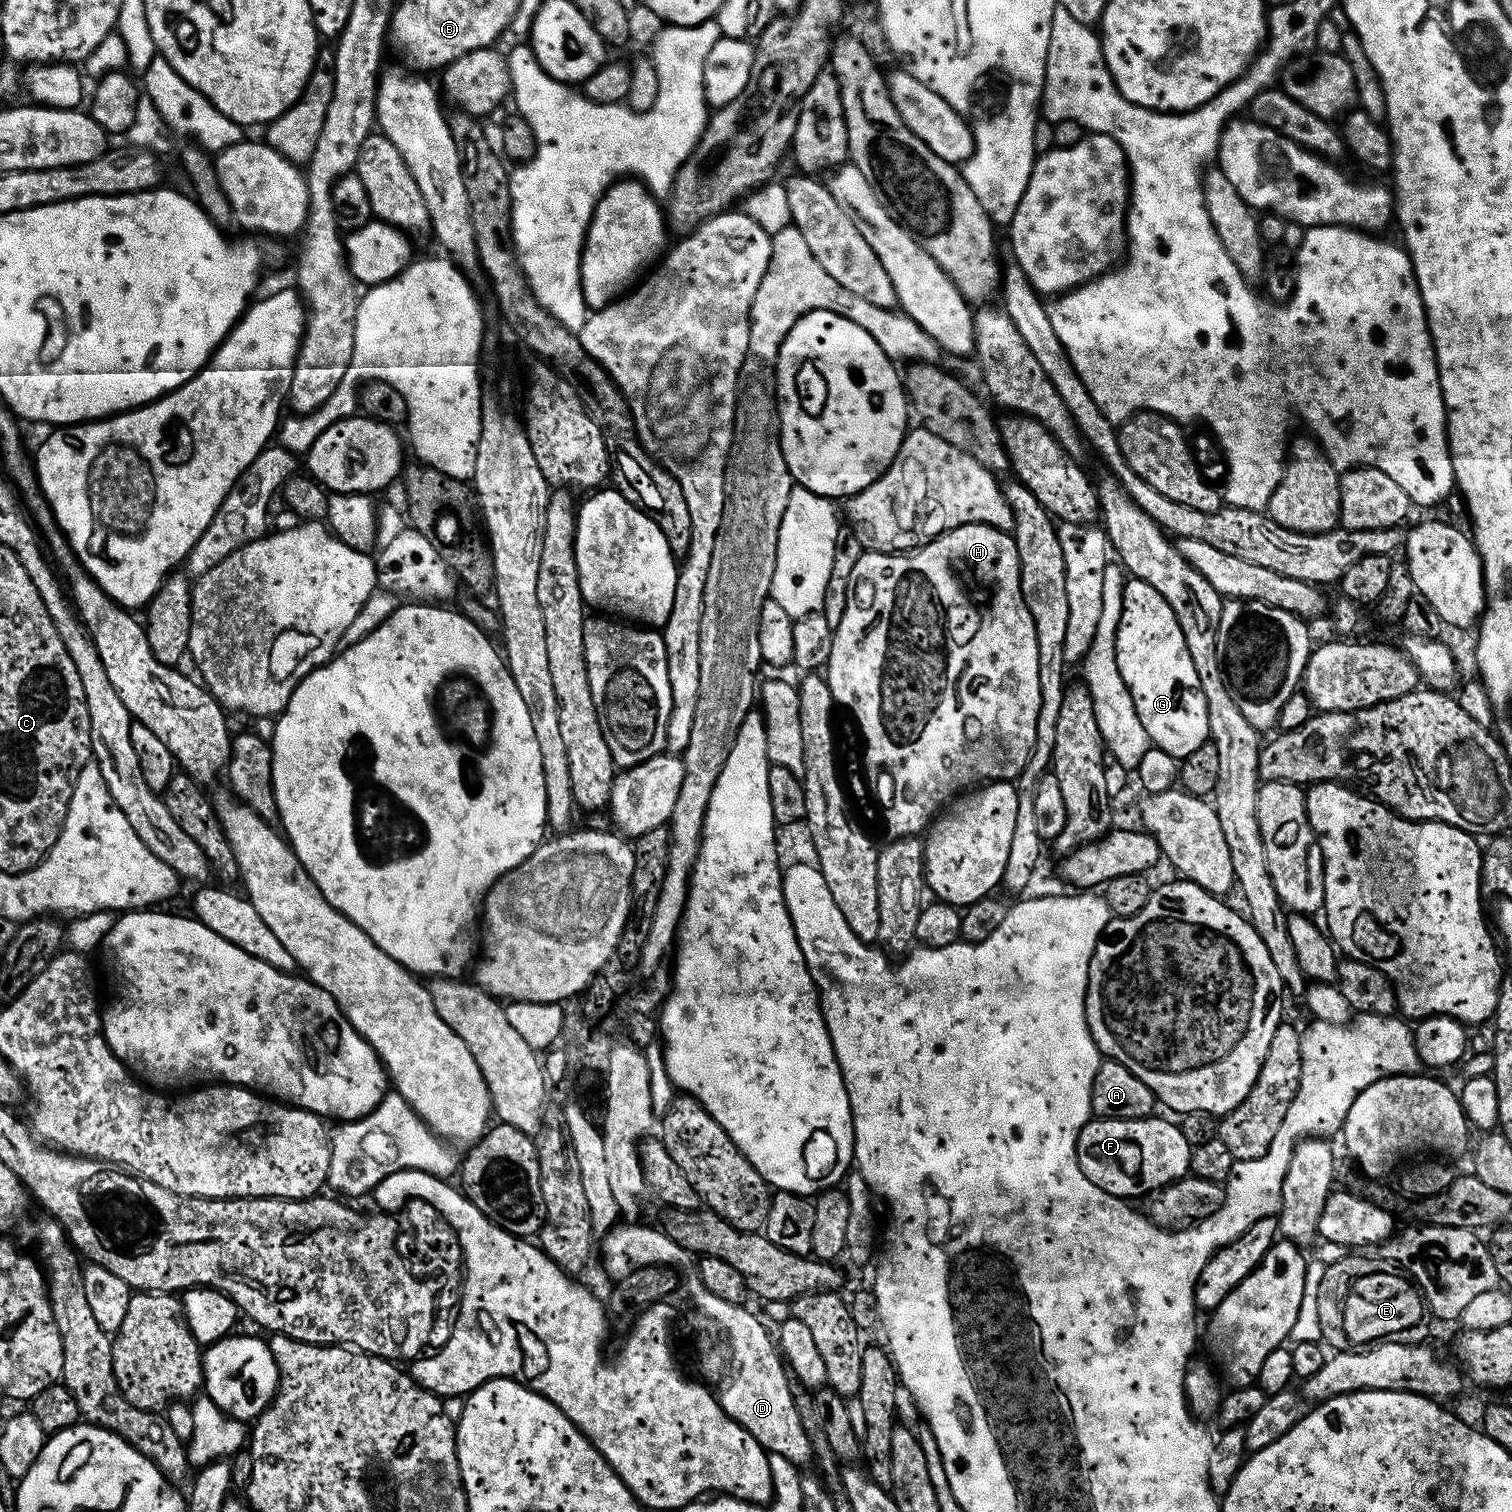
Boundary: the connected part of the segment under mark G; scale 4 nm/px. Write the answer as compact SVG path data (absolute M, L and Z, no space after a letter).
M1135 578L1124 585L1124 609L1118 630L1118 670L1122 670L1122 678L1132 692L1134 706L1138 710L1138 718L1142 718L1142 726L1146 726L1146 734L1155 747L1182 762L1194 754L1198 746L1209 743L1210 714L1206 694L1202 694L1200 689L1198 670L1194 670L1194 658L1190 658L1182 626L1178 626L1178 618L1174 618L1170 602L1166 602L1166 598L1162 598L1154 586L1146 586L1146 582Z

